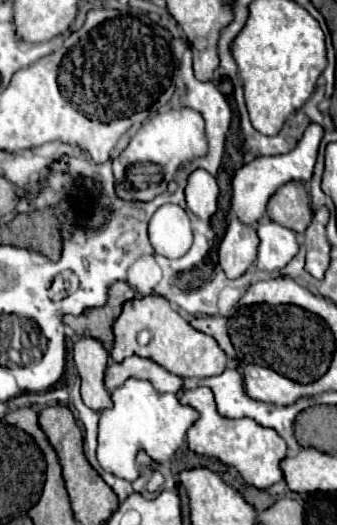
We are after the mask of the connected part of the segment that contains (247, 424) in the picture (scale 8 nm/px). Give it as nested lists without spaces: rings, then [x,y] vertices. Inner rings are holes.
[[[209,388],[185,390],[183,396],[179,398],[179,402],[189,404],[199,412],[199,420],[187,432],[189,450],[193,450],[195,454],[201,454],[201,456],[217,458],[217,460],[237,468],[239,474],[243,476],[243,480],[255,488],[269,488],[283,480],[283,472],[281,472],[279,464],[285,458],[287,444],[275,430],[263,428],[257,422],[253,422],[251,418],[229,420],[229,418],[217,414],[217,408],[213,402],[213,390],[209,390]]]

